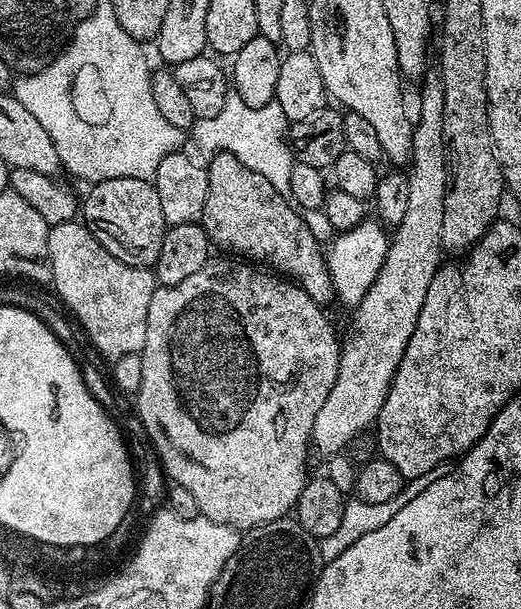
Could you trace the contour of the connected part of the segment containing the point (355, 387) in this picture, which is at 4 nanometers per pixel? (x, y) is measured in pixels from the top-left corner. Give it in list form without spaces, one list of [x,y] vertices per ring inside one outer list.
[[[426,73],[419,89],[423,96],[423,109],[419,120],[413,127],[413,157],[407,166],[411,196],[407,196],[407,213],[403,220],[392,231],[389,252],[379,270],[379,276],[365,294],[361,303],[355,307],[357,314],[353,318],[353,331],[344,335],[339,372],[331,392],[327,392],[327,400],[323,400],[323,408],[319,408],[319,416],[315,416],[312,445],[317,446],[332,456],[342,453],[344,447],[356,434],[372,427],[383,408],[383,400],[387,400],[387,392],[391,388],[391,380],[399,368],[399,360],[403,360],[403,352],[407,348],[407,340],[415,332],[415,324],[419,324],[419,312],[423,312],[423,300],[427,300],[427,288],[431,288],[431,280],[435,280],[435,272],[443,265],[443,200],[449,187],[449,148],[443,132],[443,84],[436,73]]]

